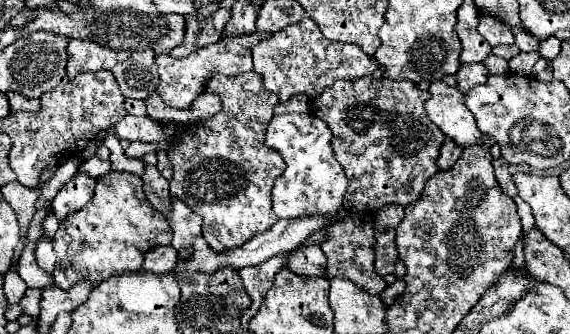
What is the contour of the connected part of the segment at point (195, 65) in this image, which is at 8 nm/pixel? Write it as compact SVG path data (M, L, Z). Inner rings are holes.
M252 32L252 34L244 34L244 36L224 36L210 46L196 48L186 58L174 58L170 54L156 56L154 60L156 60L158 76L160 76L160 84L156 88L156 94L168 106L188 110L192 100L202 94L202 90L206 88L206 84L208 84L208 80L212 78L214 72L228 74L228 76L238 76L238 74L250 72L252 70L252 46L254 46L254 42L260 42L266 36L268 34L264 34L264 32Z

